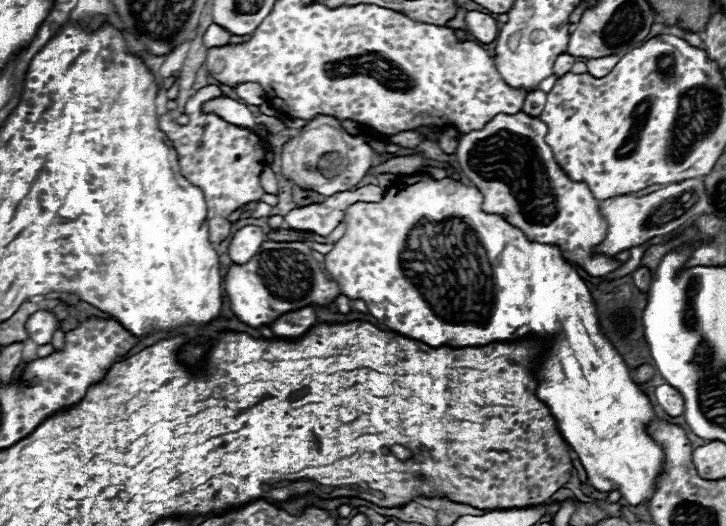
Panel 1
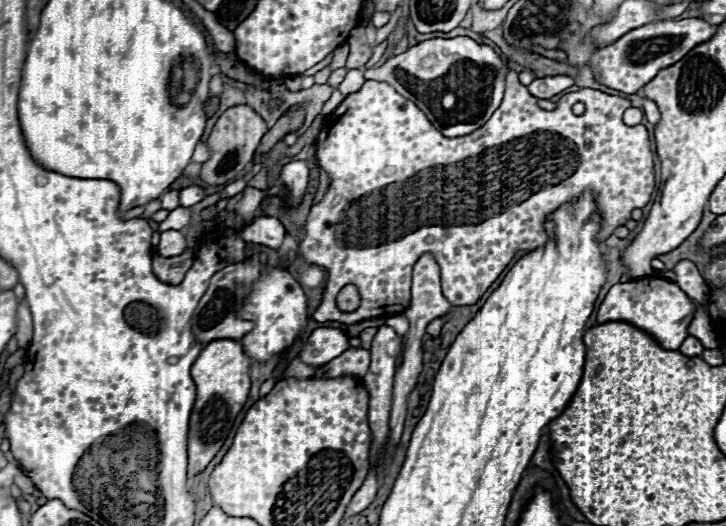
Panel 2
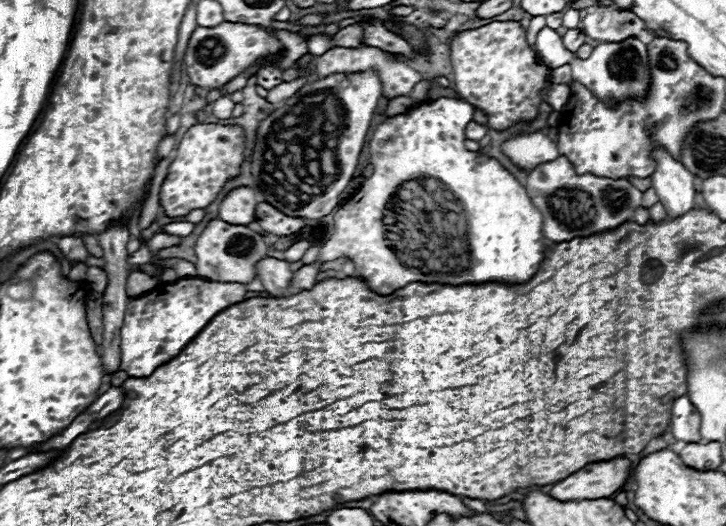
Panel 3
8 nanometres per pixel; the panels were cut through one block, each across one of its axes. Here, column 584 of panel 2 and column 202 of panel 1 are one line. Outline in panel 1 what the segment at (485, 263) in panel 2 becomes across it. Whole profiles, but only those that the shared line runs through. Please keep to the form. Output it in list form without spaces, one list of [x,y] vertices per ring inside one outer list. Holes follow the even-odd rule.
[[[206,86],[200,88],[194,96],[186,102],[186,114],[190,116],[190,122],[186,126],[180,126],[174,122],[172,114],[160,116],[160,130],[170,138],[178,152],[178,164],[184,178],[188,178],[194,186],[202,188],[206,204],[208,204],[208,228],[210,228],[210,242],[220,244],[230,236],[230,222],[228,216],[242,204],[260,200],[264,194],[260,186],[260,172],[266,166],[266,150],[264,142],[254,130],[236,126],[226,122],[214,112],[202,112],[200,104],[222,96],[222,90],[218,86]]]

